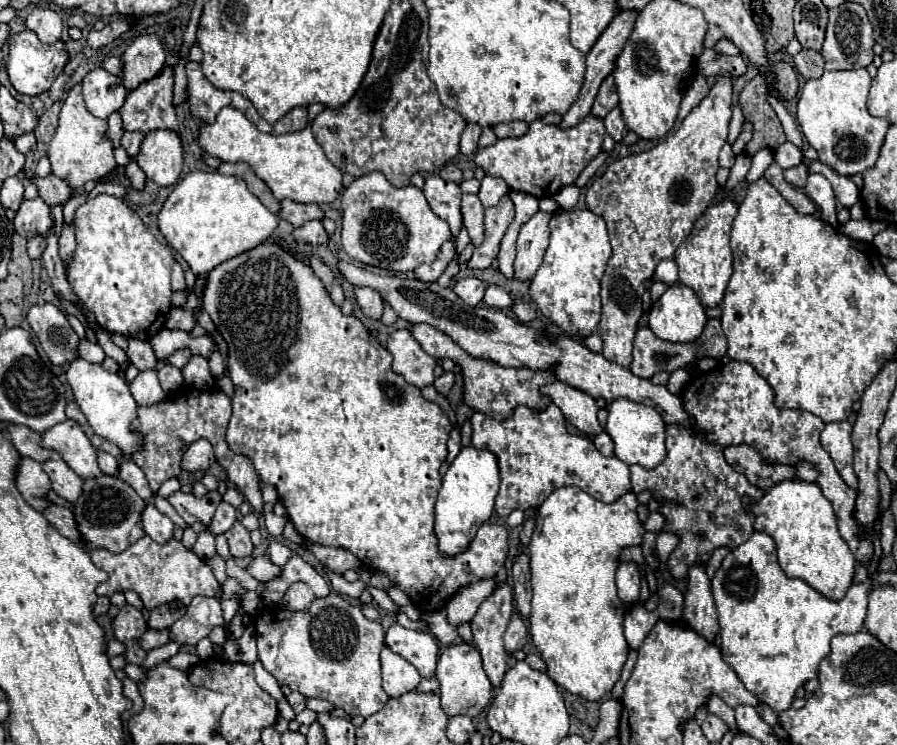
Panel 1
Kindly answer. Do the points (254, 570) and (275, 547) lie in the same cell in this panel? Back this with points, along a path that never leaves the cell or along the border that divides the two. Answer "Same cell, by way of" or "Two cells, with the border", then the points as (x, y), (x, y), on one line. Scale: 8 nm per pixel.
Two cells, with the border (267, 554), (268, 557), (270, 557), (270, 559), (272, 559), (272, 561), (276, 565), (279, 565), (282, 568)

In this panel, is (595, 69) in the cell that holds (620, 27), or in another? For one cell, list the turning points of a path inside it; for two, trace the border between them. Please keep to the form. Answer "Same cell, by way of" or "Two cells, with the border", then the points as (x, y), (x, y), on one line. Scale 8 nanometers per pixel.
Same cell, by way of (609, 38), (607, 54)

